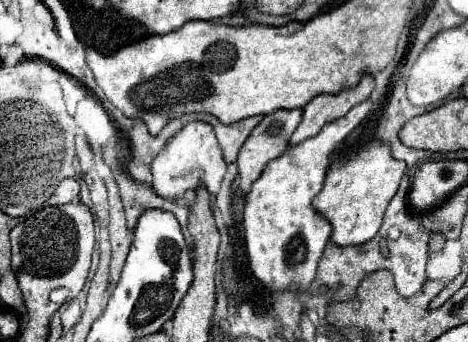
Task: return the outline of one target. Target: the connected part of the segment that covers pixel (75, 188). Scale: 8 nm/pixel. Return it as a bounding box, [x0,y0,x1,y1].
[47,179,79,205]

